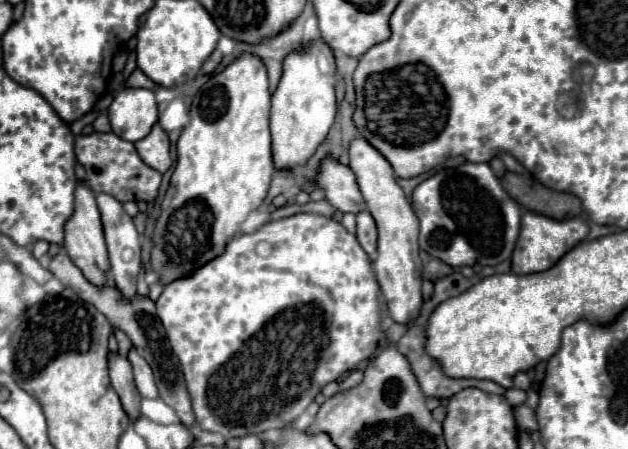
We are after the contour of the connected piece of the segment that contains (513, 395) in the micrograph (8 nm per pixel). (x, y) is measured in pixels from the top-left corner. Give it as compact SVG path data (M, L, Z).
M515 387L506 389L504 396L512 407L518 407L518 405L526 403L526 393Z

